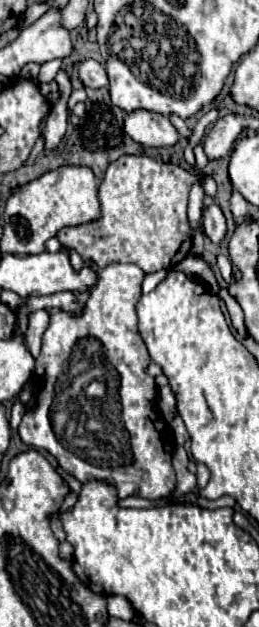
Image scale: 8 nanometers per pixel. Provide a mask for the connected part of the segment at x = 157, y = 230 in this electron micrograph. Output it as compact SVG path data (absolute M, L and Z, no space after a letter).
M147 155L119 157L107 167L107 173L99 185L99 203L101 203L99 219L81 223L75 227L63 227L57 231L57 239L61 245L73 247L85 263L89 261L97 265L103 263L103 267L111 263L135 263L145 273L155 273L159 269L171 269L181 259L185 259L191 249L193 227L187 217L187 201L189 201L189 191L193 183L203 183L203 177L179 165L155 161Z

